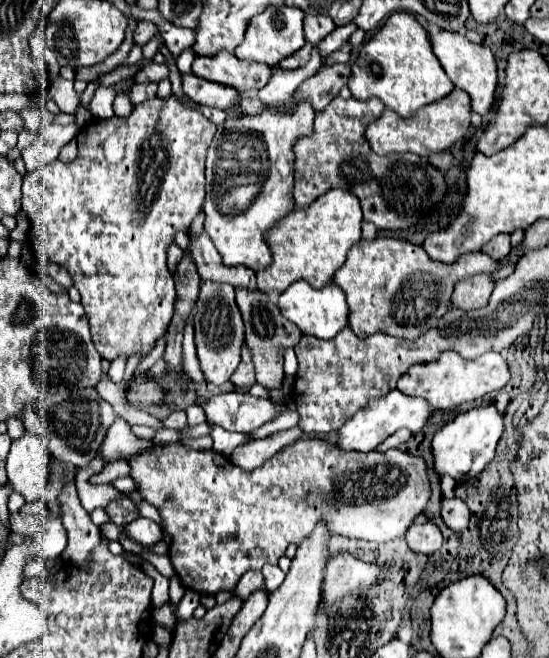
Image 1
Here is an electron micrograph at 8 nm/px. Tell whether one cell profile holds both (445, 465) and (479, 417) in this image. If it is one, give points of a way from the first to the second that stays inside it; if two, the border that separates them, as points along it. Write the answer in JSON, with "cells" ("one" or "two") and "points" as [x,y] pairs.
{"cells":"one","points":[[467,441]]}

